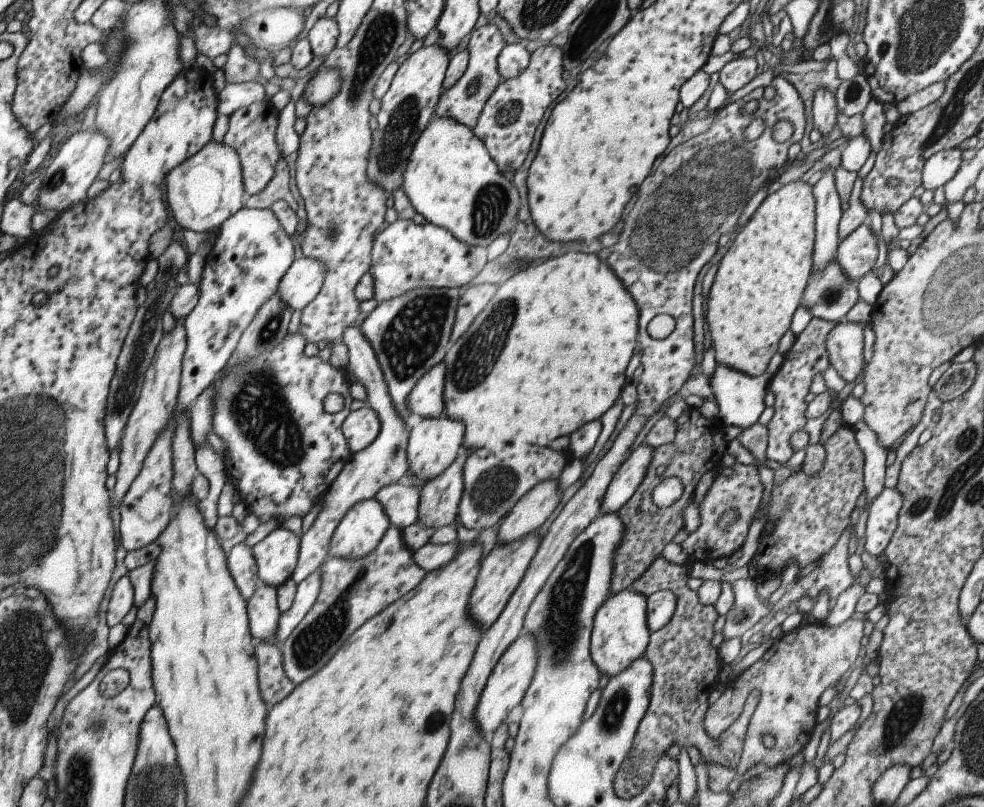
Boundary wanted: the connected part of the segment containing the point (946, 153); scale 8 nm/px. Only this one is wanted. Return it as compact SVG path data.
M959 147L942 150L932 154L923 165L921 171L921 186L925 190L935 190L951 180L961 163L961 149Z

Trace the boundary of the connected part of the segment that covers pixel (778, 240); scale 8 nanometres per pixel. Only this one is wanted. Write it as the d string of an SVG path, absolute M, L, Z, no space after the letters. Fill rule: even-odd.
M795 180L781 185L778 190L765 197L747 222L733 234L727 252L717 264L717 271L707 296L705 326L709 330L716 364L751 377L765 372L771 356L777 350L779 338L789 330L791 316L810 277L814 224L813 186Z

